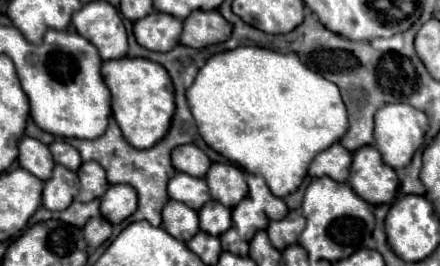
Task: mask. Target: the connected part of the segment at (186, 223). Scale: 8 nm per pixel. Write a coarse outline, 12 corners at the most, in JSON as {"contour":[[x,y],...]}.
{"contour":[[168,201],[162,227],[188,243],[198,231],[198,213]]}

